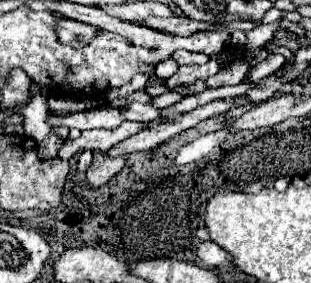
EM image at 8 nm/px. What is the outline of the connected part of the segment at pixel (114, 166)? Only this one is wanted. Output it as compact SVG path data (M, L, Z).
M94 152L94 160L86 172L86 180L92 188L100 188L108 184L122 168L124 168L124 156L120 158L108 158L102 152Z

